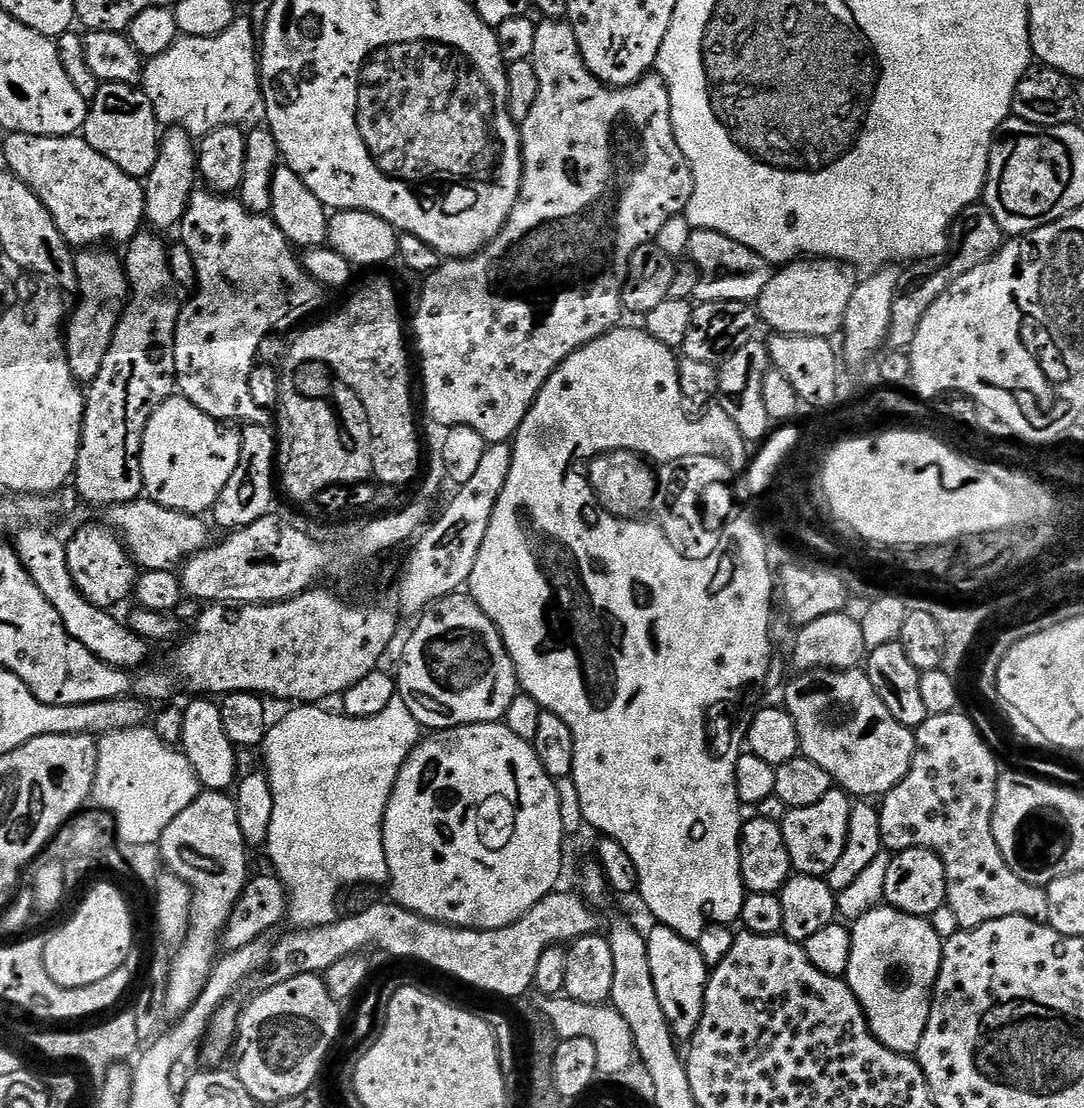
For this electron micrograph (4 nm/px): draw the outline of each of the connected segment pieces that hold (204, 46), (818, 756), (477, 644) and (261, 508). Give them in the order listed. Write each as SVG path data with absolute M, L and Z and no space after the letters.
M238 18L226 30L222 30L222 34L214 34L210 38L198 38L197 36L181 36L174 42L174 46L170 46L170 50L166 50L166 54L158 54L151 57L144 65L144 75L142 77L142 87L144 93L150 98L150 102L154 106L154 114L156 121L161 126L175 126L187 130L189 136L193 138L203 138L209 136L214 130L218 130L222 126L230 126L231 124L240 126L245 122L244 119L251 114L252 111L259 109L262 104L260 95L260 61L258 59L258 32L252 21L248 18Z
M859 667L843 670L817 668L815 670L804 670L796 675L800 676L794 677L789 682L788 693L785 694L783 703L786 705L789 714L794 718L794 726L798 726L802 755L810 762L818 762L818 766L822 766L822 770L826 770L826 774L830 774L833 781L853 798L883 798L890 790L894 790L906 778L906 774L912 765L912 759L916 753L916 733L913 729L902 726L902 722L898 722L898 718L894 718L894 714L890 714L890 710L886 710L886 702L882 702L882 698L878 698L878 690L874 690L874 685L870 682L867 671L861 670Z
M468 594L445 596L444 599L431 605L417 620L420 621L417 622L416 629L413 630L412 637L409 638L408 645L404 648L404 661L400 664L400 672L398 671L398 698L402 702L406 702L410 714L414 714L414 718L425 729L432 728L428 730L457 728L463 724L495 724L503 721L510 702L514 702L514 698L518 695L518 681L516 679L516 667L513 666L511 658L508 657L504 640L500 636L500 630L495 622L478 607L475 600Z
M257 424L247 425L243 429L240 441L240 461L210 516L224 527L235 530L250 526L254 521L269 515L272 504L272 468L277 459L278 440L269 429Z

